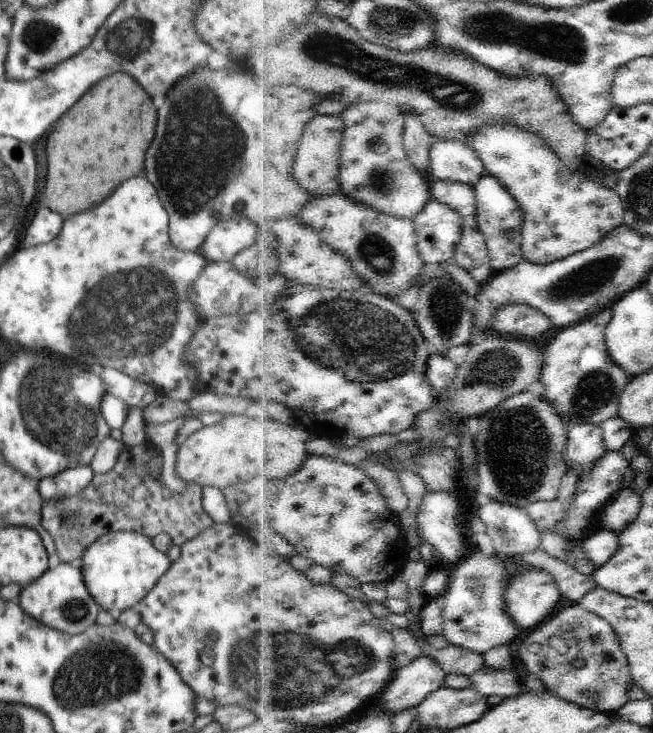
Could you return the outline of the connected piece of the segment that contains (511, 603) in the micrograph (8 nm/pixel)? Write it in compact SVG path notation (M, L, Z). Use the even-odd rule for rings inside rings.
M541 568L520 574L509 584L506 592L508 614L521 629L530 632L549 620L551 610L560 604L562 590L552 572Z

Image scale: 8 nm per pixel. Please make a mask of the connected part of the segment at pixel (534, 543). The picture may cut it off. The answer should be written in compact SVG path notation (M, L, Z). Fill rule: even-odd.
M490 500L478 513L488 524L488 532L500 558L510 559L517 554L542 550L542 532L524 508Z

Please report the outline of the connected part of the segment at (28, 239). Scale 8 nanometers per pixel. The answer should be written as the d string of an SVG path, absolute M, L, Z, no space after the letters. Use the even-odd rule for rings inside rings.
M42 206L42 208L38 208L36 216L32 218L22 246L46 244L46 242L54 240L54 236L60 234L60 228L62 228L62 218L56 212L52 212L50 208Z

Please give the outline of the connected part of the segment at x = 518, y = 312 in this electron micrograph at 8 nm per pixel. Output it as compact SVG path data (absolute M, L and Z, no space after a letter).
M508 304L496 312L493 329L502 336L534 341L553 326L550 316L536 307Z

